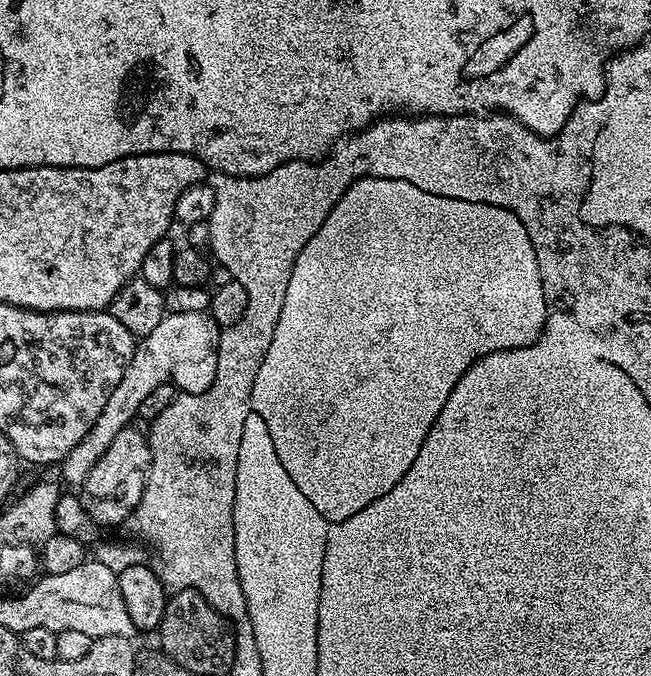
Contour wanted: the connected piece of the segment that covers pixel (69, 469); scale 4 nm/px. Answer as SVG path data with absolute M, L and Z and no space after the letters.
M208 312L194 314L166 314L150 334L137 343L132 360L122 374L122 382L114 386L110 398L106 398L106 406L102 406L102 414L90 426L90 430L74 446L63 460L59 461L60 476L68 484L83 485L84 479L94 470L94 462L106 454L110 442L123 428L129 427L136 416L136 411L144 404L147 396L152 396L172 376L172 371L180 364L180 380L188 384L196 376L199 368L204 368L216 359L216 343L220 340L221 329L212 321Z

